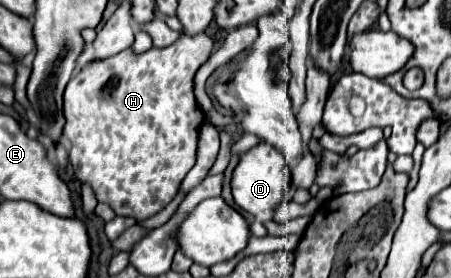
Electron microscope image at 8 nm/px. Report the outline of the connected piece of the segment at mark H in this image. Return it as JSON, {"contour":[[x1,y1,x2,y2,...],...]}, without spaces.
{"contour":[[180,35,176,43,164,49,152,47,146,53,126,49,106,61,88,61,66,85,64,91,64,137,70,141,70,163,76,177,90,183,96,199,108,203,116,215,146,221,162,211,178,193,186,173,196,165,198,133,204,123,204,111,196,103,194,75,214,49,212,37]]}

